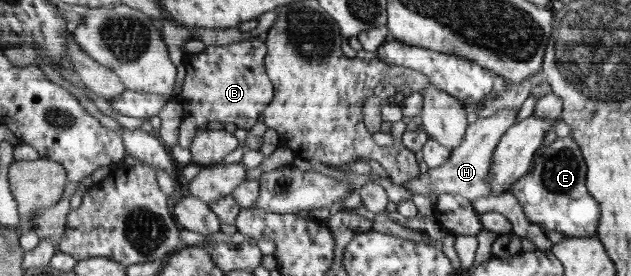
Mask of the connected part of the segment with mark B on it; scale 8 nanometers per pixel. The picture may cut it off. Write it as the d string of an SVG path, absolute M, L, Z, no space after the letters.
M258 39L229 45L209 45L195 55L185 57L186 76L178 100L183 110L178 145L189 148L197 135L197 126L210 121L235 123L238 129L251 130L263 110L274 99L274 83L266 72L267 46Z

